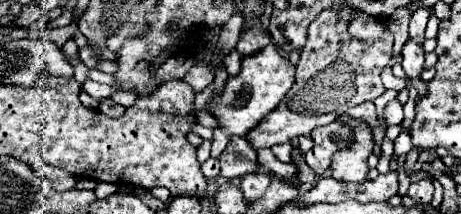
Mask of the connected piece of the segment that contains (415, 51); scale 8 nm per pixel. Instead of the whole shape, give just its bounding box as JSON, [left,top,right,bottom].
[402,38,426,96]

